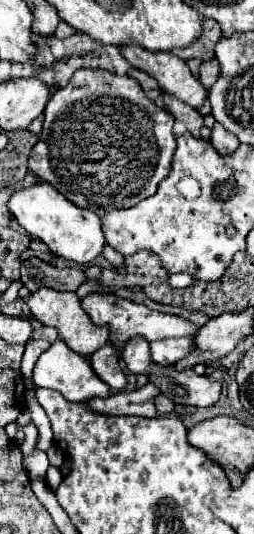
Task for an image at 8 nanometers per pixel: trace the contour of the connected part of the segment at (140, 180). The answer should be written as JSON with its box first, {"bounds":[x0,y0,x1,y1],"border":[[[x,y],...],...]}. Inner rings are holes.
{"bounds":[29,69,175,215],"border":[[[79,69],[67,87],[53,93],[45,107],[45,123],[37,145],[31,149],[29,171],[81,209],[91,209],[97,215],[113,209],[129,209],[151,197],[157,185],[169,175],[175,153],[173,121],[169,111],[145,97],[133,77],[119,77],[105,69]]]}

